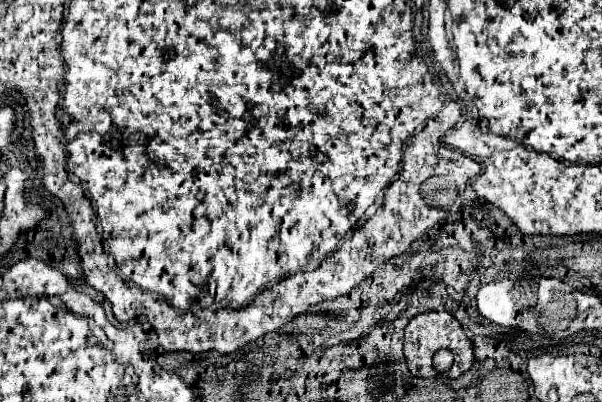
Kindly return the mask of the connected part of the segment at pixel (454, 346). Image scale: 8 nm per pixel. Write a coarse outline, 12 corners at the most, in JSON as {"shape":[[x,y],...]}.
{"shape":[[446,310],[422,312],[404,330],[404,358],[414,376],[434,378],[432,356],[462,352],[472,366],[472,342]]}

